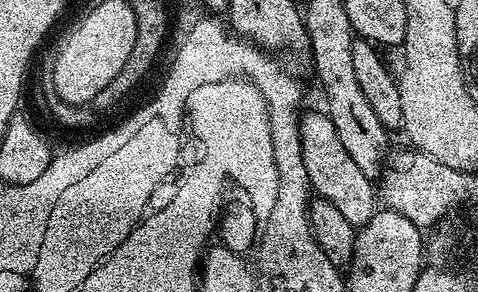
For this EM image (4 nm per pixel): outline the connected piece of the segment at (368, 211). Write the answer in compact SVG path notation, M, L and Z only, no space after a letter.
M304 111L299 117L299 133L301 134L301 158L305 166L307 183L314 195L322 200L333 202L337 210L350 224L362 226L373 218L377 211L377 188L372 177L361 174L357 162L345 150L341 138L337 138L337 126L333 126L331 117L326 111Z

